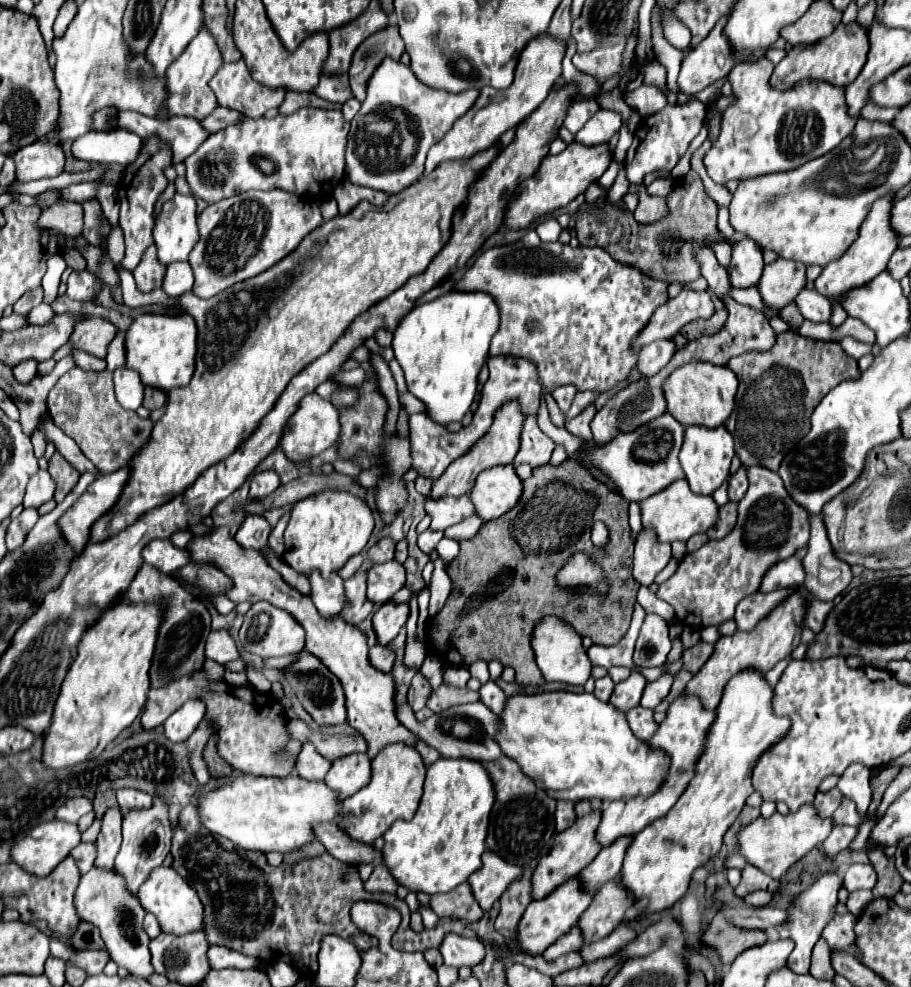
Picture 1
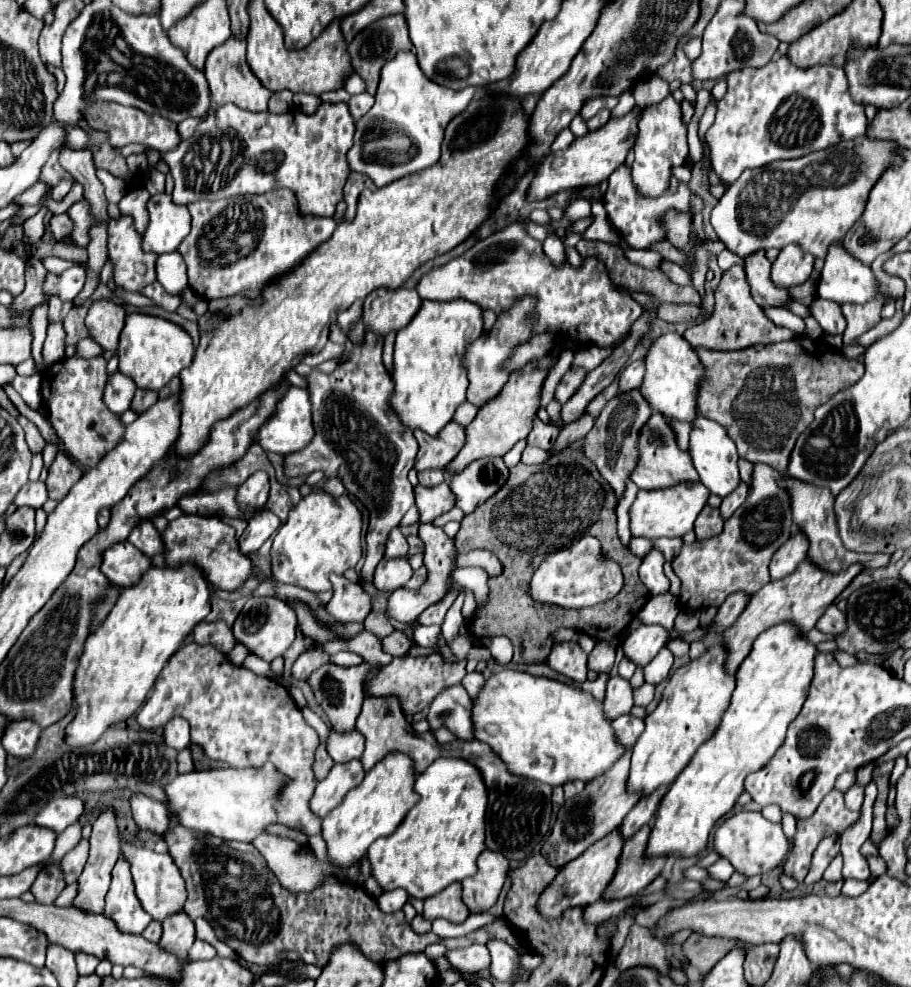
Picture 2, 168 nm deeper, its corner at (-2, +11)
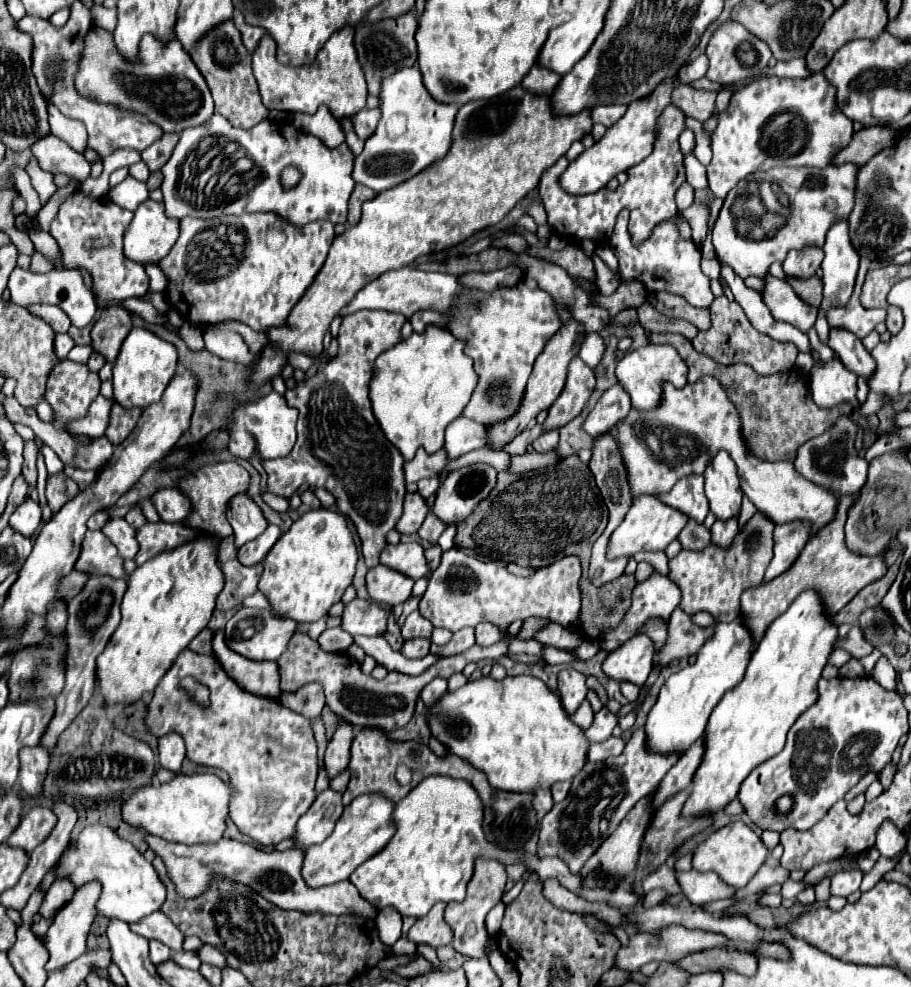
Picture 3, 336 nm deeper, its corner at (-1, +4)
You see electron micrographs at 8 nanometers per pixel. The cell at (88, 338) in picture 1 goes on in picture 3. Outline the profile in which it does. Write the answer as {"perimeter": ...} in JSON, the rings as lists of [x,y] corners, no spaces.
{"perimeter":[[[107,306],[91,332],[93,348],[99,354],[103,354],[107,362],[115,362],[119,348],[129,332],[131,332],[131,312],[125,310],[123,306]]]}

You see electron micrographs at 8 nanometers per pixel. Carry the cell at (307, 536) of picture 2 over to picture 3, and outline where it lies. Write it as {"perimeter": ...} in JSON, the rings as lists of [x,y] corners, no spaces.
{"perimeter":[[[317,508],[305,512],[299,520],[295,520],[293,526],[281,536],[279,544],[275,544],[275,550],[267,554],[267,558],[263,560],[265,570],[261,574],[257,588],[269,600],[275,618],[291,618],[297,624],[309,624],[327,616],[329,608],[341,600],[343,592],[353,582],[355,564],[357,564],[357,548],[351,530],[347,526],[347,518],[341,512]]]}

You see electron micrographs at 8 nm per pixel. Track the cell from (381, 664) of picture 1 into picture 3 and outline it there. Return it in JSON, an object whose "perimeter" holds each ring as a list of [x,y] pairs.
{"perimeter":[[[413,638],[403,644],[403,656],[407,658],[423,658],[429,654],[429,638]]]}

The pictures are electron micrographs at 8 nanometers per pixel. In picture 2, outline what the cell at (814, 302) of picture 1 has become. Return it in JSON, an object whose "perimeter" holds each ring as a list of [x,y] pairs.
{"perimeter":[[[816,297],[810,303],[810,315],[820,323],[820,327],[826,333],[836,335],[836,333],[842,333],[844,327],[846,327],[846,321],[844,321],[844,315],[842,315],[838,303],[832,303],[832,301]]]}

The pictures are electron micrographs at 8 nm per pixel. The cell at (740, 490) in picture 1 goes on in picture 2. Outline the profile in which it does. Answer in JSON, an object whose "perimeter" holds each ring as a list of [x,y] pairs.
{"perimeter":[[[740,481],[740,485],[730,493],[730,495],[726,495],[724,499],[722,499],[722,505],[720,505],[720,511],[722,511],[722,515],[724,515],[724,519],[728,519],[742,503],[744,503],[744,499],[746,499],[746,493],[748,493],[748,483],[744,483],[744,481]]]}

